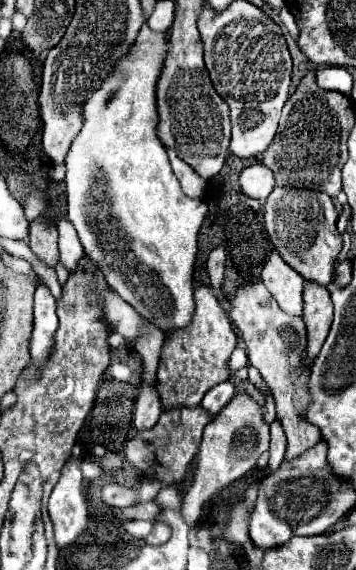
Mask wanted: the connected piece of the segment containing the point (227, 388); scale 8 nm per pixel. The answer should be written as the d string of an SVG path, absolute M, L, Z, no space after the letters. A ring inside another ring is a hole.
M225 381L225 383L219 383L215 387L211 387L203 401L201 401L201 407L213 417L217 415L219 411L231 400L235 393L235 386L231 381Z

